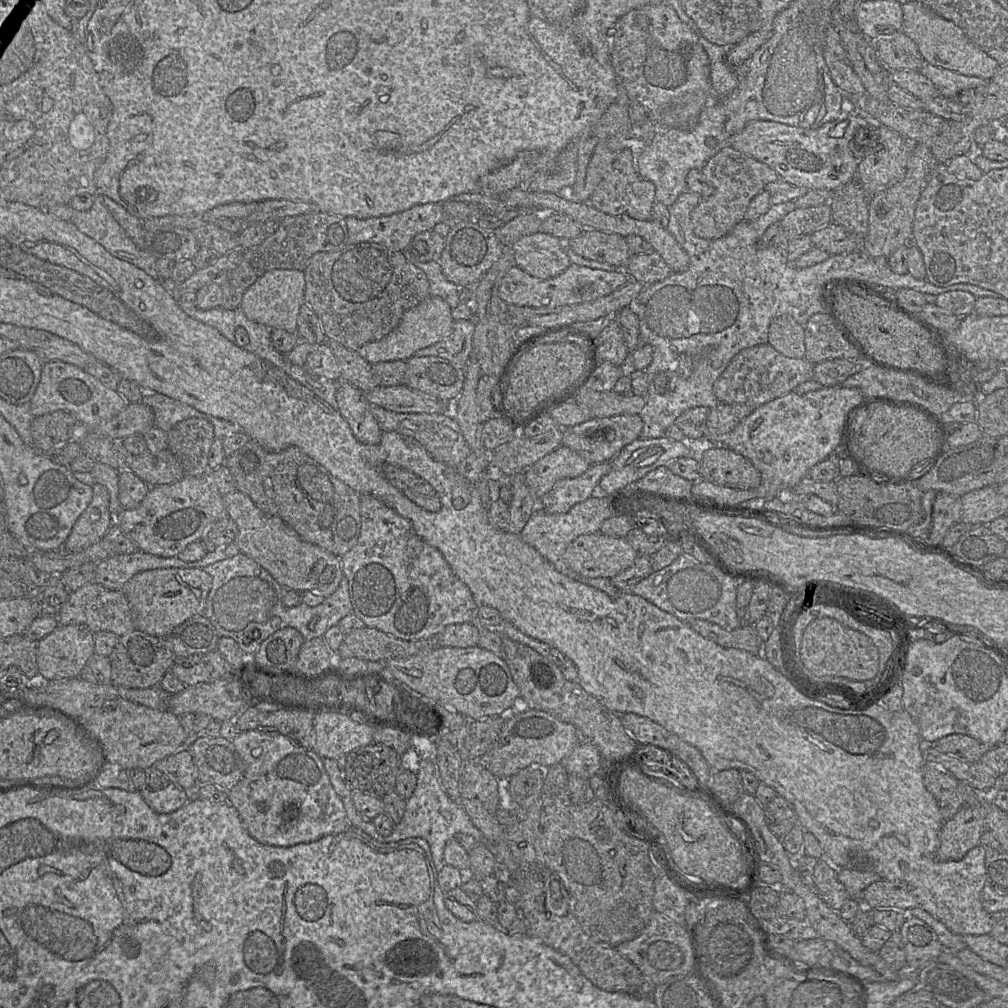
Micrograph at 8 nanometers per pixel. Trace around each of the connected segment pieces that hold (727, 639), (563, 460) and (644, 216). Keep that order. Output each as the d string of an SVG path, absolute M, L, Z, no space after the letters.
M696 619L687 624L695 632L722 647L742 649L753 655L762 655L764 641L755 630L754 624L742 624L733 630L726 630L707 620Z
M560 445L524 471L525 483L536 499L565 478L583 474L590 465L574 450Z
M625 148L620 151L608 167L603 179L589 198L589 204L595 209L612 216L626 214L637 220L650 220L655 203L655 185L638 173L635 156Z

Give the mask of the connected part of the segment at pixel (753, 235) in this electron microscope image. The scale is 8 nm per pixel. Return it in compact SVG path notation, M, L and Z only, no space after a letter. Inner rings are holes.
M686 191L678 196L668 207L669 223L667 230L675 237L680 246L689 256L689 267L684 272L672 272L662 281L645 286L636 299L634 311L639 321L640 341L653 347L653 359L644 370L648 378L648 394L646 404L639 416L643 421L640 433L642 439L664 436L666 429L674 424L683 412L694 407L713 408L719 404L713 392L713 385L726 369L732 358L741 350L768 343L768 327L777 316L788 314L800 325L816 313L830 314L830 302L834 290L851 283L876 284L892 288L910 288L923 294L939 295L950 291L967 291L977 297L1003 298L1000 294L969 283L957 283L938 287L926 278L917 279L911 274L896 274L888 264L886 257L871 257L862 249L839 255L831 255L816 265L797 268L787 260L786 251L781 247L758 249L757 242L774 223L779 222L795 208L793 201L772 205L770 209L756 220L742 220L725 236L708 240L695 235L690 219L691 211L700 202L701 196ZM689 356L693 363L693 372L683 379L677 374L679 359Z

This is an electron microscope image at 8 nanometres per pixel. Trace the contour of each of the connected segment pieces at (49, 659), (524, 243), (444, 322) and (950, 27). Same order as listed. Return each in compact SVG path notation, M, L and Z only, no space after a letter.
M59 625L38 641L38 677L42 681L78 677L94 654L93 635L80 625Z
M541 232L523 236L511 246L516 266L536 278L556 277L571 264L565 242Z
M429 295L418 305L407 310L400 323L390 333L380 340L363 345L357 352L371 365L395 360L407 361L416 351L437 343L450 333L454 322L451 310L441 297Z
M917 1L902 4L902 12L901 31L916 43L925 62L963 75L986 80L994 76L999 67L998 62L974 44L963 30L952 21L937 15L923 3Z

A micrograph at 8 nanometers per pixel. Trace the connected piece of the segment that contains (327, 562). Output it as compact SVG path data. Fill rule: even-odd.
M238 490L223 495L226 514L236 523L238 534L235 544L239 551L264 568L283 588L297 592L311 591L323 597L330 596L339 586L343 578L341 557L333 555L312 543L302 540L297 533L284 523L279 517L265 514L251 500L251 498Z

